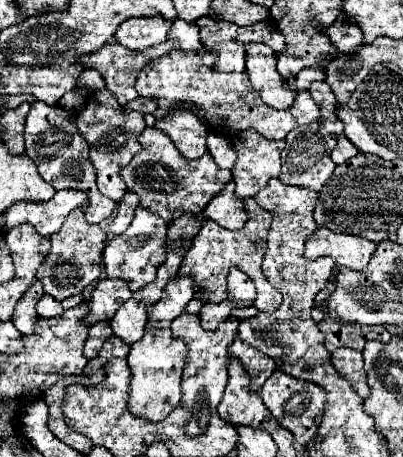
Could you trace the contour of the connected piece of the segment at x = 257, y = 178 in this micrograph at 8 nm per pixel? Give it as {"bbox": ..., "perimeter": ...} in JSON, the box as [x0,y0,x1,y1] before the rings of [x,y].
{"bbox":[232,127,284,197],"perimeter":[[[252,127],[232,135],[232,147],[238,155],[232,167],[236,197],[254,197],[272,177],[280,175],[280,149],[284,141],[268,141]]]}

